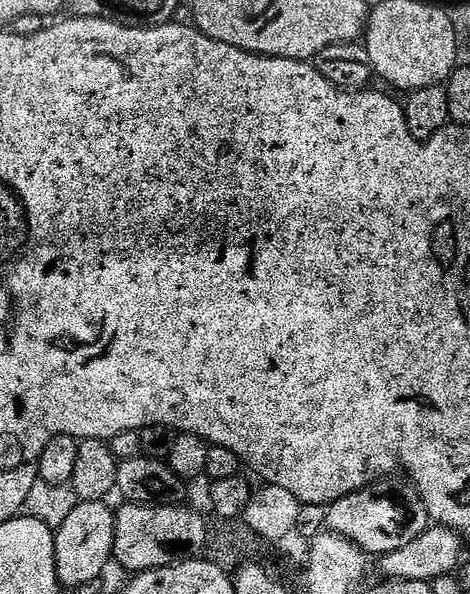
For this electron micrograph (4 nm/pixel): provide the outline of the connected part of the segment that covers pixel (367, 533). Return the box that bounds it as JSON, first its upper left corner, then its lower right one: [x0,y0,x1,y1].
[327,480,429,556]

